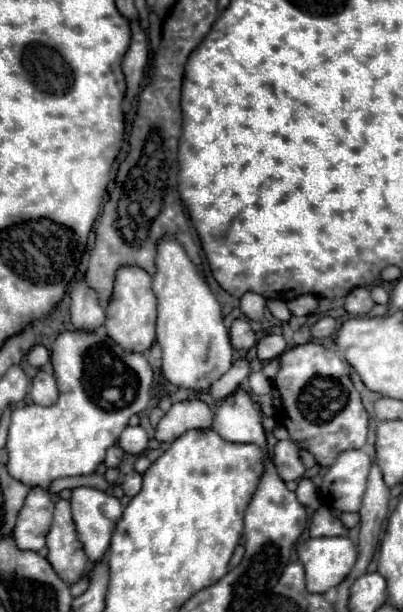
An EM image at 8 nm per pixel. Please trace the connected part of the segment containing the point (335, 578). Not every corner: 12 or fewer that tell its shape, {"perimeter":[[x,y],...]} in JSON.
{"perimeter":[[348,537],[298,543],[306,589],[326,593],[356,563]]}

